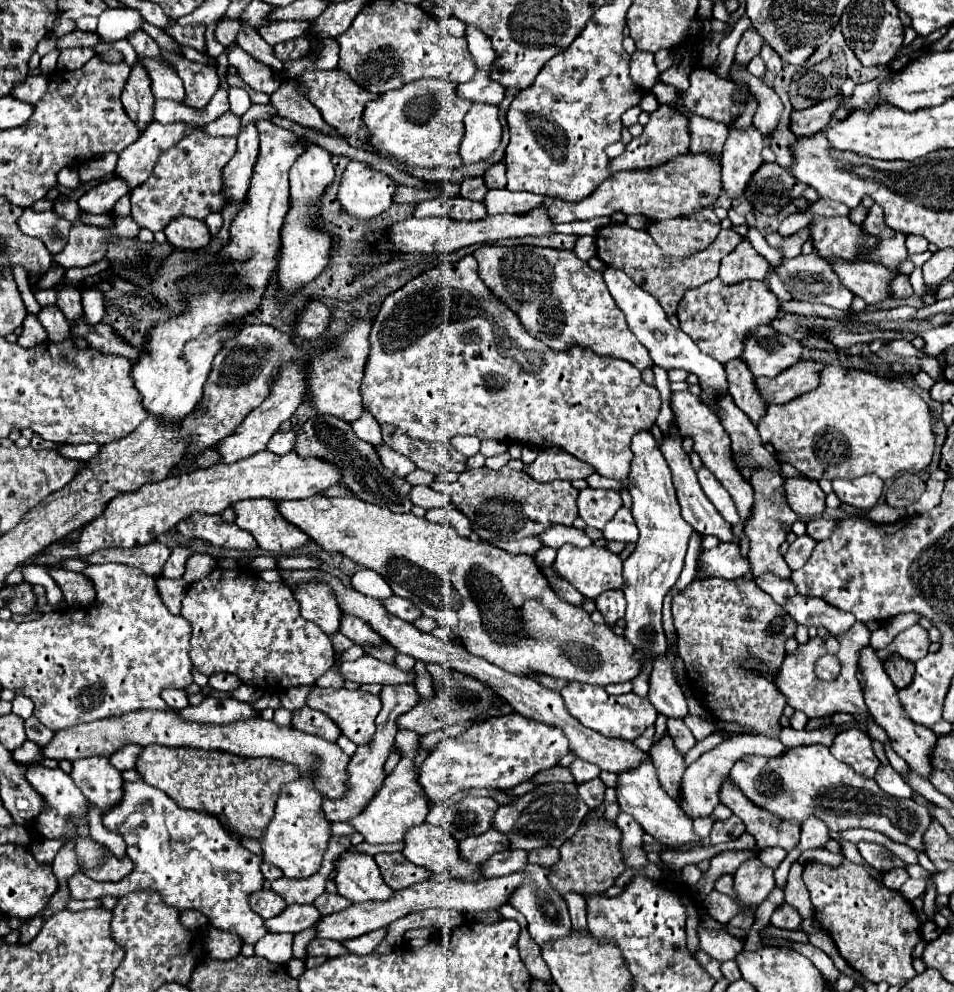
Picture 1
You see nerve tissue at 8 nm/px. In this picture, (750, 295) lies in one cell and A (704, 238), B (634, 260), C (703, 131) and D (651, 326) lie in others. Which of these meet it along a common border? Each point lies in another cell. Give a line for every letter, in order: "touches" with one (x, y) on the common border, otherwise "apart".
A: apart
B: touches (692, 288)
C: apart
D: touches (700, 348)

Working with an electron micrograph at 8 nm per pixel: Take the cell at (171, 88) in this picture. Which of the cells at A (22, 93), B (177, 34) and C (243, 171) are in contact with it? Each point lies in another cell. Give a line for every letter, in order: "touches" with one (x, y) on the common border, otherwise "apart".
A: apart
B: apart
C: apart

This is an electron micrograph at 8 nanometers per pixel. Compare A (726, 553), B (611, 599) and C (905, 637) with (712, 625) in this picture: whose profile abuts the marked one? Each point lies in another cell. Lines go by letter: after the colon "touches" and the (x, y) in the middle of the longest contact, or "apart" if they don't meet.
A: touches (720, 577)
B: apart
C: apart

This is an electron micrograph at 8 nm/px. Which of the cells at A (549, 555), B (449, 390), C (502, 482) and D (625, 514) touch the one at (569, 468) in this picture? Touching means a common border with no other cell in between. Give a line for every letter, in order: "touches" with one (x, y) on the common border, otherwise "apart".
A: apart
B: touches (569, 453)
C: touches (545, 481)
D: apart

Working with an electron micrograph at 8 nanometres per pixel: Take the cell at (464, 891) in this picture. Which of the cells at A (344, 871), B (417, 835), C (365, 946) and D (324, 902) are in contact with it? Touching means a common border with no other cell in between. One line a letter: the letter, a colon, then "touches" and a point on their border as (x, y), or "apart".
A: touches (374, 900)
B: touches (468, 881)
C: touches (363, 933)
D: touches (337, 911)

